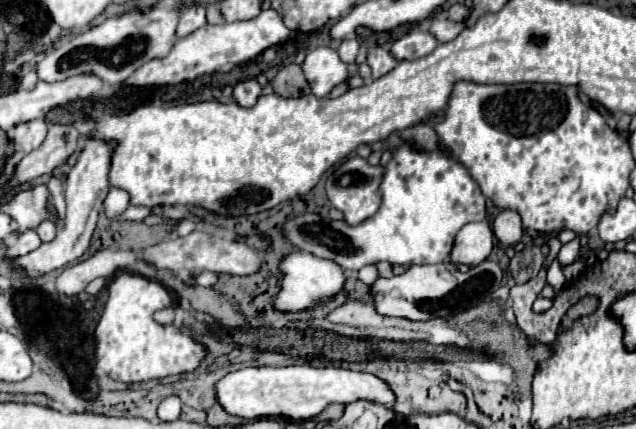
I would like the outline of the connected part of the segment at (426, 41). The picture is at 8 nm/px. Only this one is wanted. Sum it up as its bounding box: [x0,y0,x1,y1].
[391,29,439,61]

